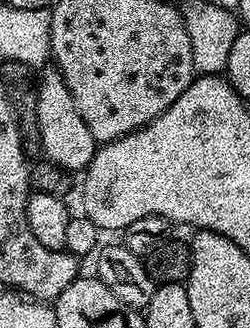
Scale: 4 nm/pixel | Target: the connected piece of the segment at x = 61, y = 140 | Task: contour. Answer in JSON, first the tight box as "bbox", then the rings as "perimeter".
{"bbox":[34,67,97,170],"perimeter":[[[47,67],[40,73],[43,74],[37,77],[34,124],[39,125],[39,141],[43,144],[43,153],[53,164],[63,169],[86,170],[97,148],[95,136],[89,131],[85,119],[81,119],[81,111],[77,111],[77,103],[58,68]]]}

